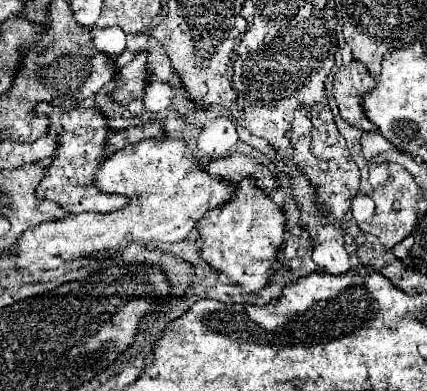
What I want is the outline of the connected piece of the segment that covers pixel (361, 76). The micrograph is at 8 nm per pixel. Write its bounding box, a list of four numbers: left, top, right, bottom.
[333,61,377,133]

